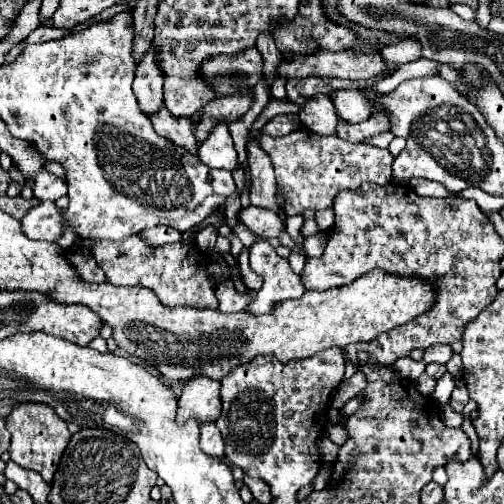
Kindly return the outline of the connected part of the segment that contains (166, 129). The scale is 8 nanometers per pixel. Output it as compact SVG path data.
M161 105L159 111L149 115L149 119L153 123L153 129L161 137L173 141L175 145L181 145L181 147L189 149L191 153L197 153L199 143L195 141L195 137L191 133L191 119L189 117L173 117L169 113L169 109L165 105Z

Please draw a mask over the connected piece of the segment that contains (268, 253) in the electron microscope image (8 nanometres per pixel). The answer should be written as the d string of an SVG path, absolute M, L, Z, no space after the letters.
M255 235L255 243L253 243L251 249L249 249L249 259L251 259L251 269L263 277L263 287L259 289L255 301L247 307L247 311L251 311L251 313L269 313L271 307L273 307L277 301L297 299L297 297L301 297L301 295L305 293L299 275L291 269L291 265L289 265L287 259L283 259L283 257L277 255L275 247L271 247L271 243L269 243L265 237Z

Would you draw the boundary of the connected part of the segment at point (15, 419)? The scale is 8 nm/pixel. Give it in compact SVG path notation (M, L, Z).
M25 403L25 405L13 407L13 411L5 417L5 425L11 433L11 445L9 445L11 459L25 469L37 471L47 483L51 483L53 473L59 465L59 459L71 439L67 423L61 417L57 417L55 409L49 405Z

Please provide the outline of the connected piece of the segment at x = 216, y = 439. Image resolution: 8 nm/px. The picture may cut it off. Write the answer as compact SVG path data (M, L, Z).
M201 425L201 451L217 459L223 457L223 439L215 425Z

